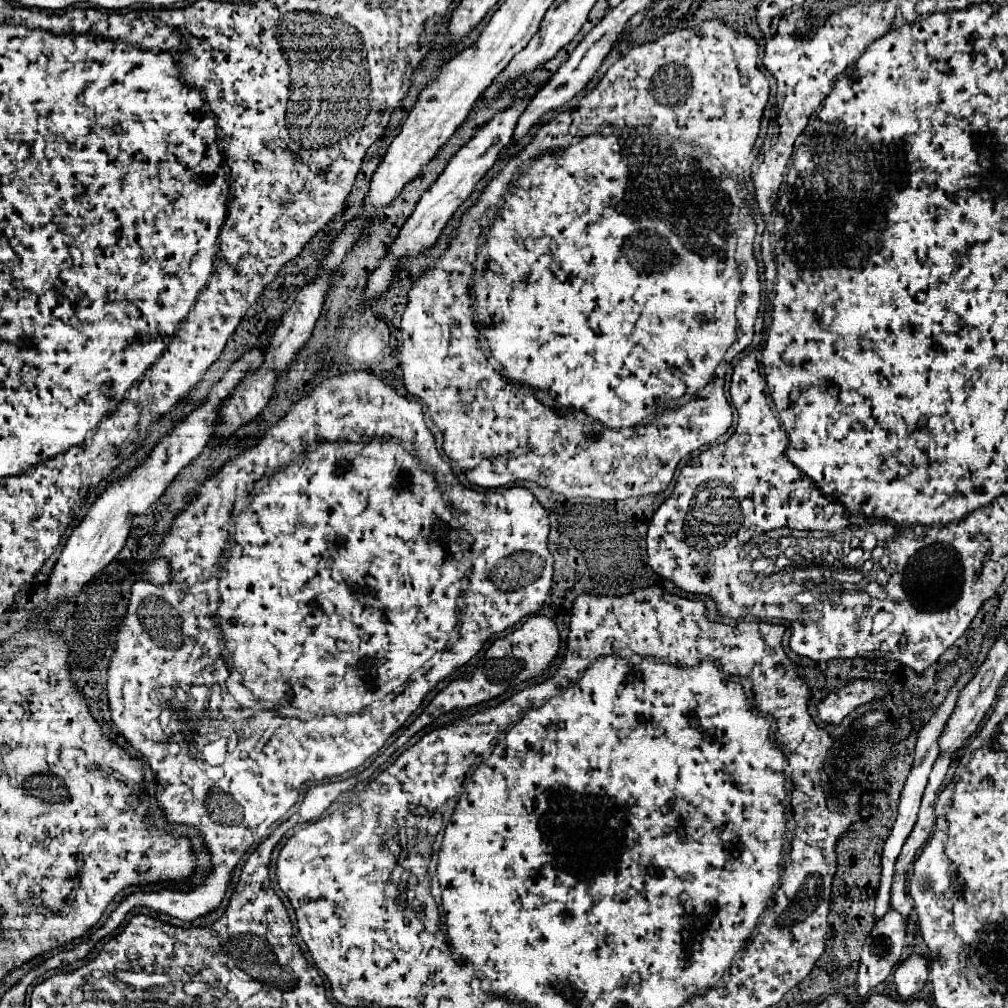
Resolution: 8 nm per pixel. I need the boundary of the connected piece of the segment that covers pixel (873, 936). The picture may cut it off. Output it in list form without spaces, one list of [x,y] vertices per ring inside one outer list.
[[[890,907],[888,913],[878,919],[864,941],[860,969],[858,969],[858,995],[866,997],[872,987],[882,983],[892,967],[900,961],[904,939],[906,939],[906,919]]]

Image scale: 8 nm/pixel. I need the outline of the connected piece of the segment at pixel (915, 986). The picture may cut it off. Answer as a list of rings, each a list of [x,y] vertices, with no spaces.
[[[910,955],[902,961],[894,973],[896,991],[902,999],[910,999],[918,995],[928,979],[928,959],[924,955]]]

